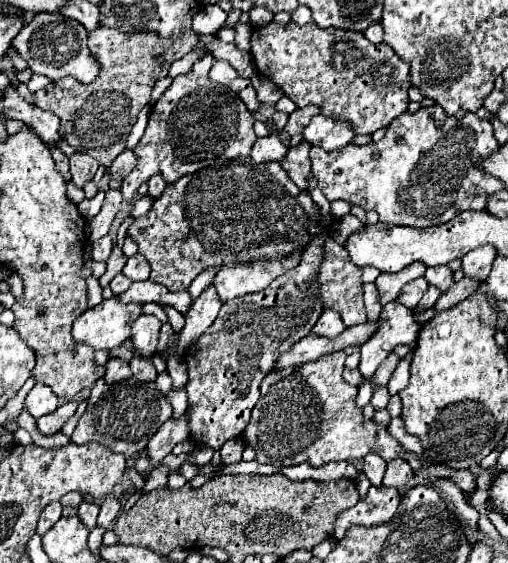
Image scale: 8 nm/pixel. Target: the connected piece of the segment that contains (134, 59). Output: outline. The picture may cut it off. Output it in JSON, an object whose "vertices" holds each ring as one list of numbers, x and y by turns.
{"vertices":[[95,28,95,32,89,34,89,52,101,66,95,82,83,84,71,76,49,82,47,88,35,92,37,106,59,116,59,134,69,146,93,156,99,164,109,166,125,150,125,140,139,110,149,102,153,84,167,76,169,66,175,60,197,46,197,38,199,36,193,30,183,36,161,38,153,32,127,34,113,28]]}

